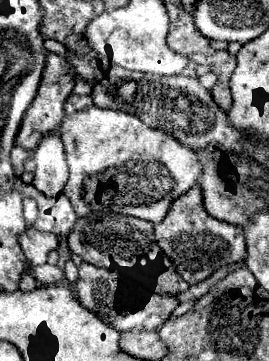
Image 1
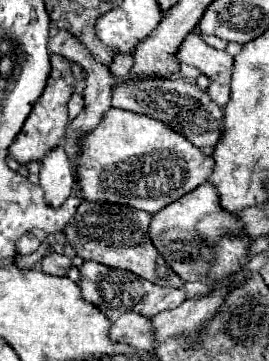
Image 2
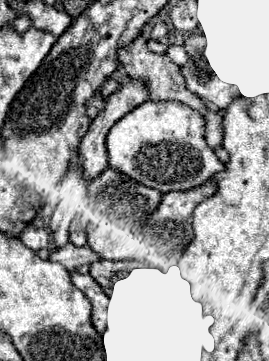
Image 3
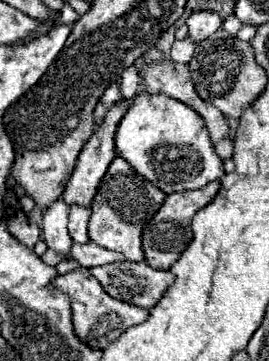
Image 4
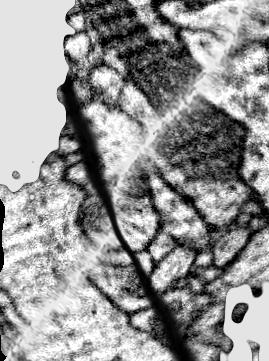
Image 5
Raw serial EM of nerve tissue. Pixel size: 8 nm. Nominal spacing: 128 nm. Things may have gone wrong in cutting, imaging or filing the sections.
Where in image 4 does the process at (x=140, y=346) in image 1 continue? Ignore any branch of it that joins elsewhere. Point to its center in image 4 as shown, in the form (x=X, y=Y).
(x=89, y=301)

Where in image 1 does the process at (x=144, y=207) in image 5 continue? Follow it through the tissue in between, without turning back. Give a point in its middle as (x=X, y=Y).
(x=127, y=245)

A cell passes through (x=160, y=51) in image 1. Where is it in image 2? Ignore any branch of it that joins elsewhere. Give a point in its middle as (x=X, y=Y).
(x=122, y=29)

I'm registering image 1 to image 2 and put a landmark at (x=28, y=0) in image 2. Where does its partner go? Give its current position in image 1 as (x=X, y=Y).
(x=31, y=3)

